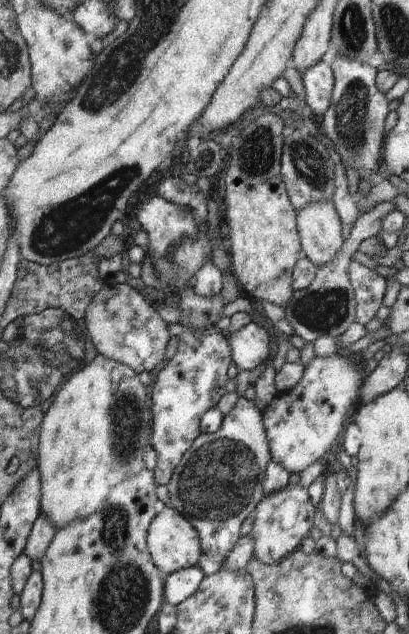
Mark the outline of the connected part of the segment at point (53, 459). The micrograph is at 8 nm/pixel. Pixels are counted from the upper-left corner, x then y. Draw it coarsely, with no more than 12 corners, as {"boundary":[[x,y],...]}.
{"boundary":[[99,353],[40,427],[56,531],[146,467],[149,388]]}

